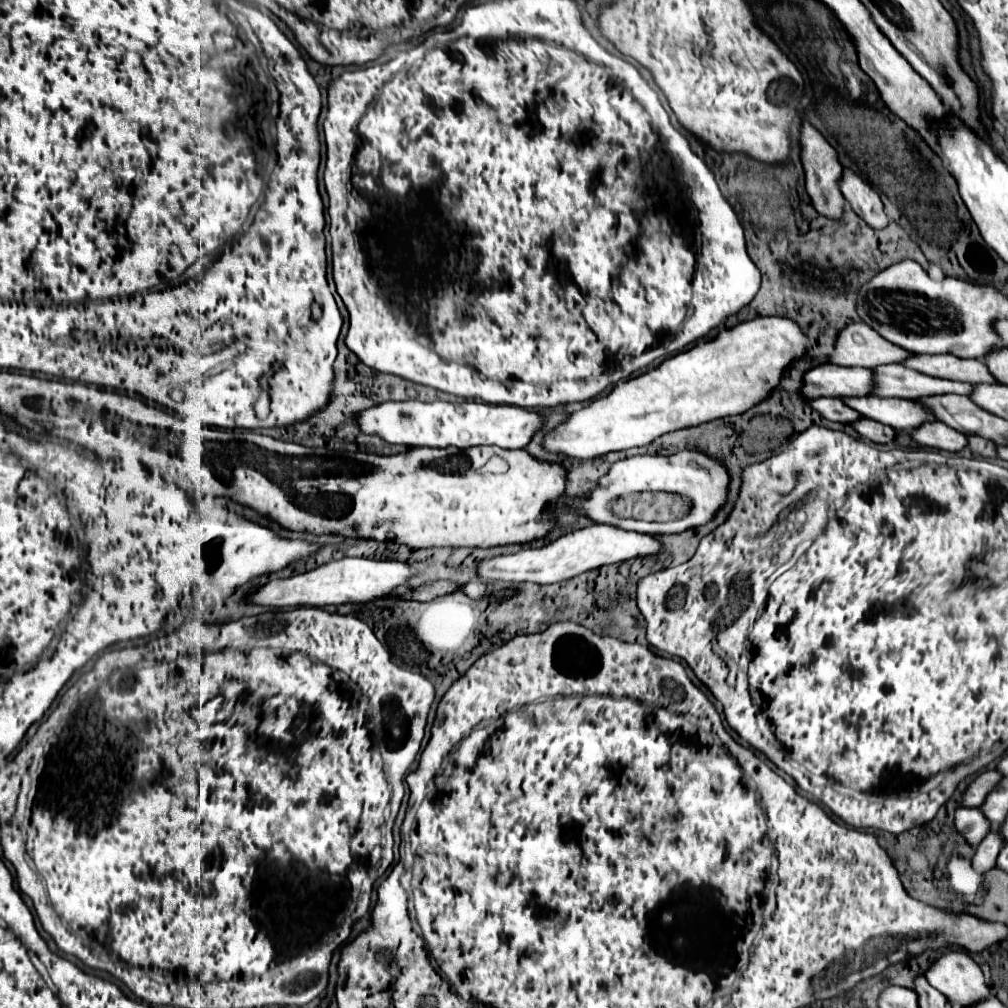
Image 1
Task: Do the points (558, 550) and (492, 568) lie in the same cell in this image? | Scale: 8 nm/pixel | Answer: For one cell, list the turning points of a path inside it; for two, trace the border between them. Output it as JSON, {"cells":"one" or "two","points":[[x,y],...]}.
{"cells":"one","points":[[525,559]]}

